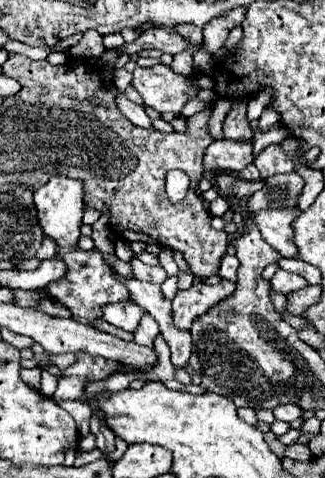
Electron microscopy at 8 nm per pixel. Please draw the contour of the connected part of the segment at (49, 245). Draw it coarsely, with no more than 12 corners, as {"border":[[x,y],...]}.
{"border":[[48,236],[36,252],[40,260],[56,254],[56,242]]}

